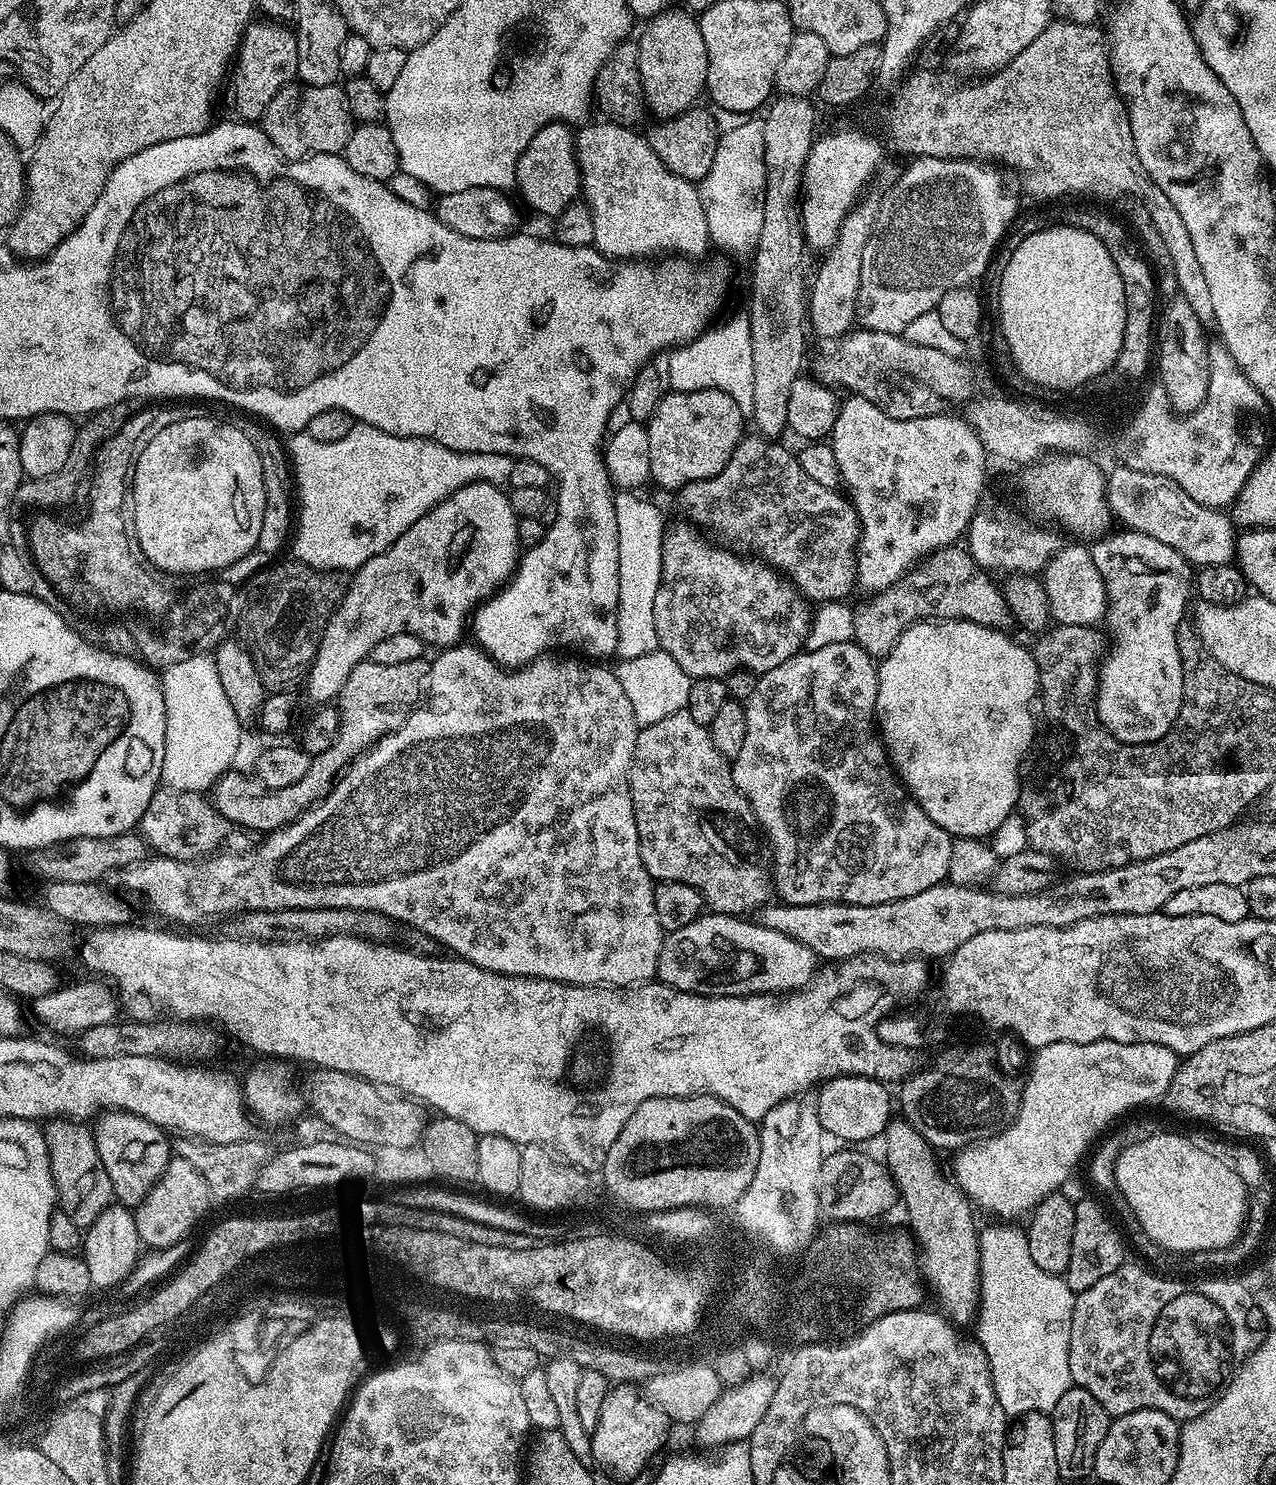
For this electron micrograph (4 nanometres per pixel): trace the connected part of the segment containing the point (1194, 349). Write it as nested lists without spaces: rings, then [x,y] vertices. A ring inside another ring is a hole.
[[[1179,294],[1171,297],[1163,305],[1154,328],[1154,340],[1158,345],[1158,364],[1160,360],[1160,384],[1164,387],[1163,395],[1177,413],[1187,414],[1204,404],[1210,386],[1210,366],[1208,353],[1210,343],[1204,337],[1206,326],[1194,314],[1190,302]]]

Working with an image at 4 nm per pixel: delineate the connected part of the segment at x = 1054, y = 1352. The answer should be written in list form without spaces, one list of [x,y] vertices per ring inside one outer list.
[[[992,1222],[989,1228],[981,1227],[978,1235],[980,1238],[980,1302],[974,1321],[975,1339],[980,1341],[982,1350],[990,1362],[990,1374],[992,1375],[992,1385],[994,1394],[1002,1406],[1002,1410],[1009,1417],[1019,1418],[1025,1412],[1046,1412],[1051,1413],[1054,1406],[1058,1406],[1058,1398],[1066,1394],[1066,1390],[1073,1387],[1072,1375],[1070,1374],[1070,1326],[1072,1325],[1072,1311],[1076,1305],[1076,1296],[1070,1290],[1070,1286],[1065,1282],[1063,1275],[1055,1276],[1046,1270],[1041,1270],[1030,1258],[1030,1242],[1028,1233],[1023,1227],[1011,1228],[1008,1222]]]

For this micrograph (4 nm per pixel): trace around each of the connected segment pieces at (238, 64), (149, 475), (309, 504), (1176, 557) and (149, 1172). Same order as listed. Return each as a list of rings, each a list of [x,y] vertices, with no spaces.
[[[264,18],[258,20],[249,23],[244,31],[244,38],[234,61],[236,104],[244,115],[241,117],[248,122],[256,122],[263,117],[274,94],[278,94],[278,90],[282,90],[287,84],[293,83],[297,79],[298,70],[298,42],[295,31],[280,22],[269,22]]]
[[[188,416],[185,420],[165,423],[163,428],[157,428],[145,439],[137,457],[136,472],[130,478],[132,496],[130,495],[130,523],[136,531],[134,541],[136,547],[142,550],[145,561],[153,569],[175,574],[180,578],[199,576],[201,574],[216,574],[219,568],[228,568],[239,560],[244,560],[253,551],[257,551],[262,534],[262,518],[266,510],[266,490],[264,489],[264,471],[262,470],[262,452],[256,449],[256,444],[240,428],[232,424],[219,424],[208,416]]]
[[[359,422],[353,423],[350,434],[346,434],[346,438],[338,438],[338,442],[318,442],[306,434],[293,435],[289,440],[292,441],[288,444],[288,452],[292,455],[292,468],[296,471],[296,484],[300,487],[298,523],[294,528],[294,539],[291,541],[290,548],[296,551],[293,552],[295,559],[302,561],[304,564],[309,564],[311,568],[325,568],[331,572],[343,572],[345,574],[351,573],[363,566],[370,558],[385,552],[391,544],[398,542],[398,538],[402,538],[402,534],[406,534],[406,530],[410,530],[410,526],[414,526],[414,522],[418,522],[418,518],[422,518],[433,506],[441,504],[447,496],[454,494],[462,486],[470,486],[471,484],[507,485],[510,478],[510,466],[513,462],[511,456],[482,454],[481,452],[455,452],[446,446],[442,446],[436,440],[386,434],[374,426]]]
[[[1131,530],[1113,531],[1111,534],[1105,534],[1095,541],[1096,545],[1091,545],[1090,551],[1094,558],[1094,566],[1098,566],[1098,574],[1102,574],[1104,579],[1104,589],[1108,592],[1108,604],[1106,611],[1106,625],[1108,632],[1112,635],[1112,645],[1107,645],[1102,659],[1098,664],[1098,679],[1096,681],[1096,713],[1103,724],[1104,729],[1116,740],[1124,744],[1153,744],[1158,738],[1162,738],[1174,726],[1178,714],[1182,710],[1182,698],[1184,697],[1184,675],[1182,674],[1182,658],[1178,650],[1178,638],[1176,631],[1178,626],[1185,619],[1184,603],[1188,600],[1188,588],[1190,592],[1190,565],[1178,550],[1166,546],[1166,542],[1158,542],[1158,538],[1150,538],[1141,532]]]
[[[104,1110],[100,1113],[101,1116],[97,1115],[94,1123],[98,1158],[102,1158],[106,1174],[110,1174],[115,1199],[125,1206],[135,1206],[156,1183],[169,1160],[173,1159],[173,1141],[168,1141],[169,1133],[165,1129],[133,1112]]]

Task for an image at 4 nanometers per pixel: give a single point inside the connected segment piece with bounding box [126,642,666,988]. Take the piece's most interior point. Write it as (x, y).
(498, 820)

